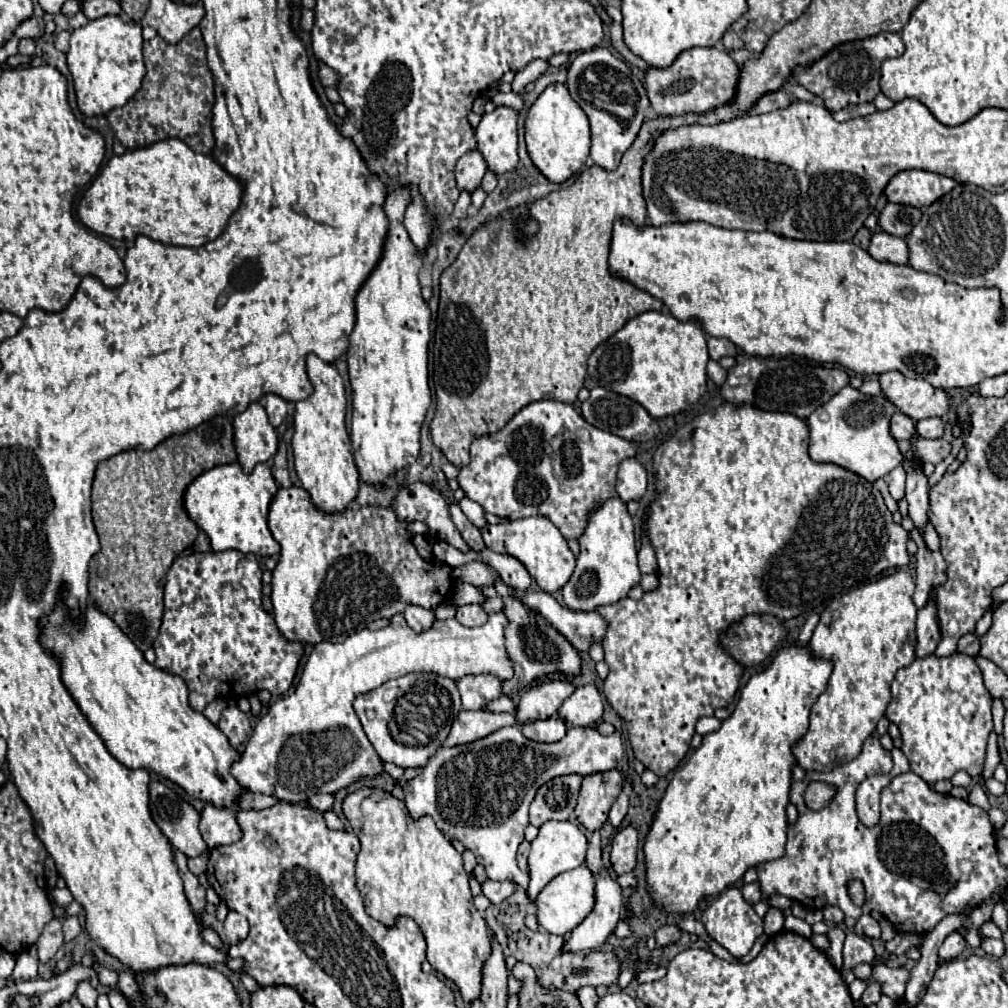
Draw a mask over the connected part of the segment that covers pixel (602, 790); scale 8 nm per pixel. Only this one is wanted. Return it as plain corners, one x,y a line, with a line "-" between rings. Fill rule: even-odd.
616,769
586,775
582,779
576,817
588,831
596,831
606,823
608,811
618,799
622,785
624,785
624,777

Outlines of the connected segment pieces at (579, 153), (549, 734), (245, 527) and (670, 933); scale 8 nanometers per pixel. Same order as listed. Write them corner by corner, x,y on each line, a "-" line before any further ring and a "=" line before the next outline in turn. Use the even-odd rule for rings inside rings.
554,83
544,89
544,93
530,107
524,129
528,155
546,179
550,179
552,183
564,183
572,175
582,171
590,153
590,125
586,113
570,97
566,85
=
546,719
546,721
532,721
526,723
522,727
522,733
532,739
532,741
540,741
540,743
556,743
566,735
566,727
560,721
554,719
=
228,463
228,465
218,465
206,473
202,473
202,477
196,477
188,489
186,489
186,511
190,515
190,519
210,537
212,549
214,551
228,551
228,549
236,549
240,553
254,553
258,557
272,557
280,553
280,545
274,541
270,529
268,529
268,513
270,513
270,503
274,499
274,495
278,493
278,485
272,477
272,471
266,463
256,465
254,471
250,475
246,475
240,467
240,463
=
663,925
654,932
656,940
660,941
661,947
668,946
680,939
682,931
675,925

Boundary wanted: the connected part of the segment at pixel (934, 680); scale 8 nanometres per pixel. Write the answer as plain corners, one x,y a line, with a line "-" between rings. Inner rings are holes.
964,653
950,657
930,655
916,659
896,673
886,717
898,725
902,753
908,757
912,771
926,783
952,779
956,771
966,771
978,781
986,759
988,735
992,731
990,707
992,697
984,687
974,657

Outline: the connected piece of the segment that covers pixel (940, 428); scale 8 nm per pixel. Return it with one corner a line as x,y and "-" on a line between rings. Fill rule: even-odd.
928,417
928,419
920,419
916,423
916,431
924,439
938,439
944,433
944,425
942,425
940,417

